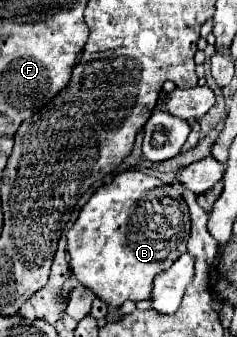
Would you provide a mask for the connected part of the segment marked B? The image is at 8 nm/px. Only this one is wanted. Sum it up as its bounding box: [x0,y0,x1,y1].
[67,170,189,310]

